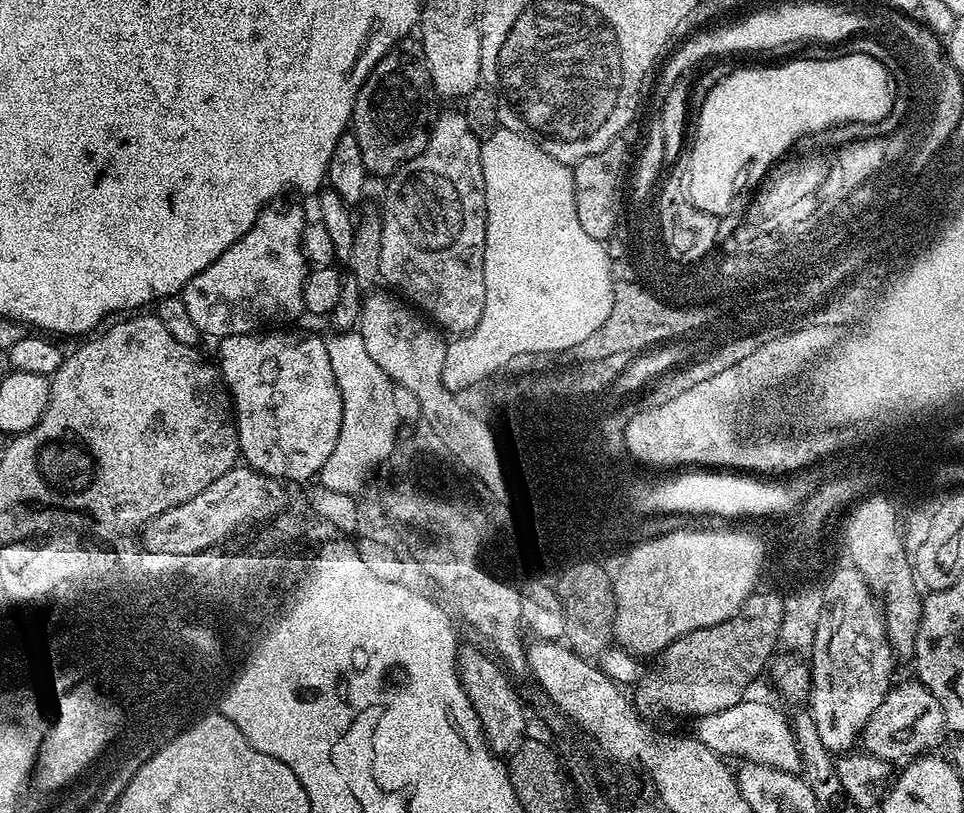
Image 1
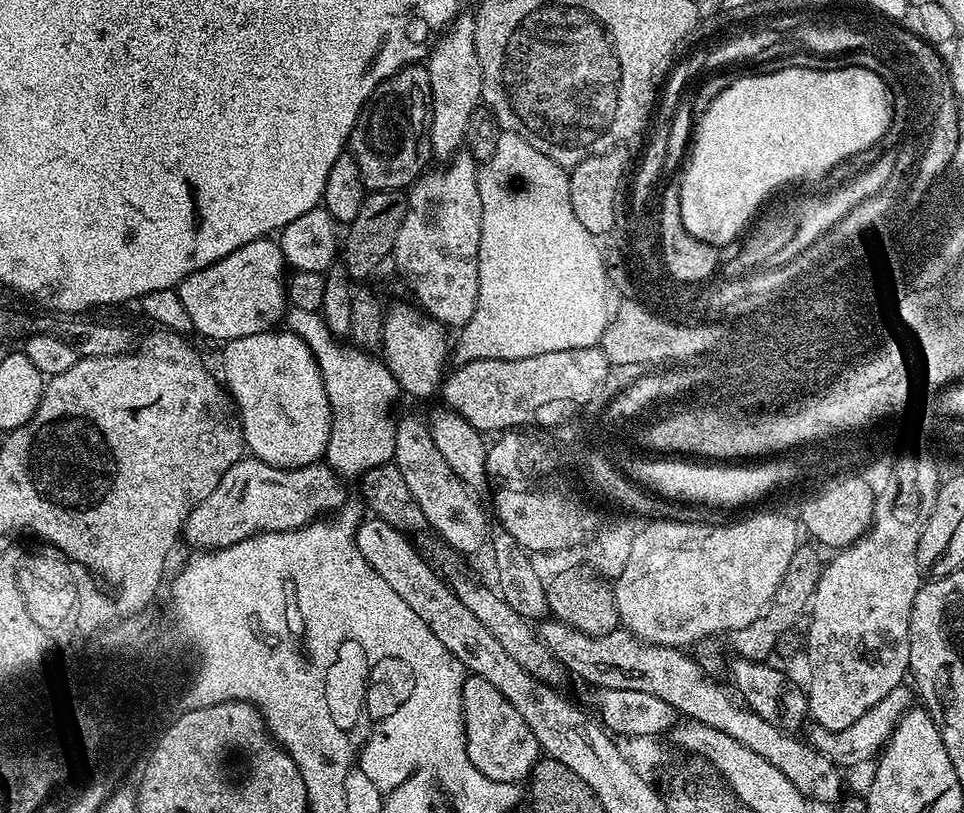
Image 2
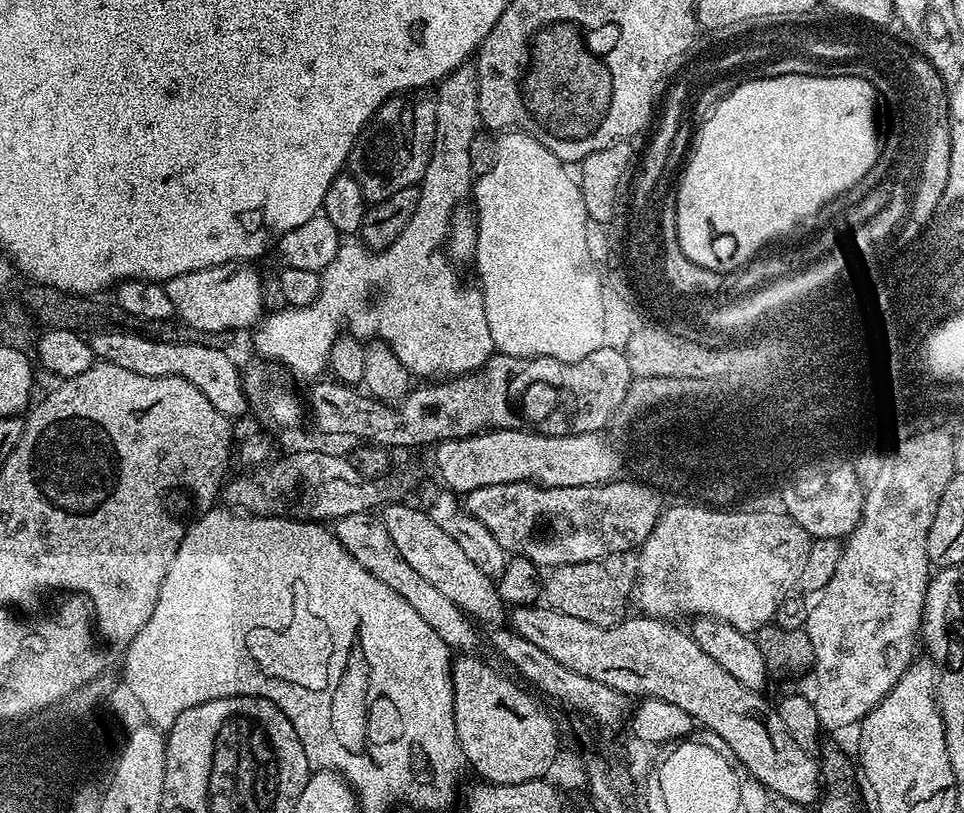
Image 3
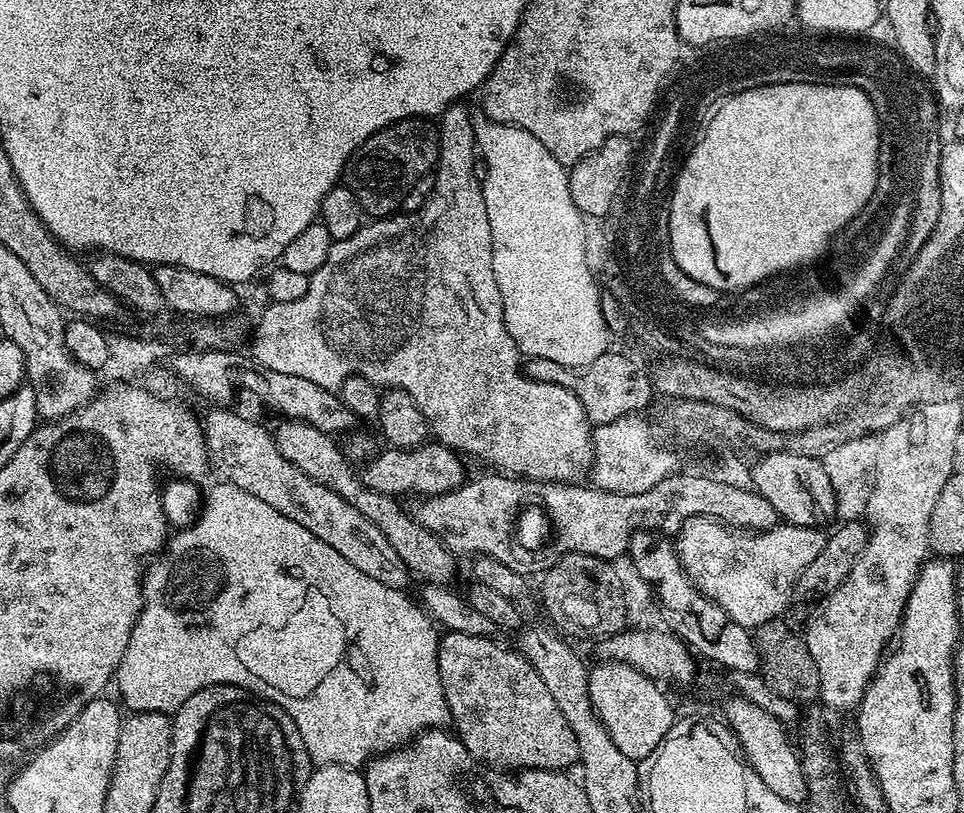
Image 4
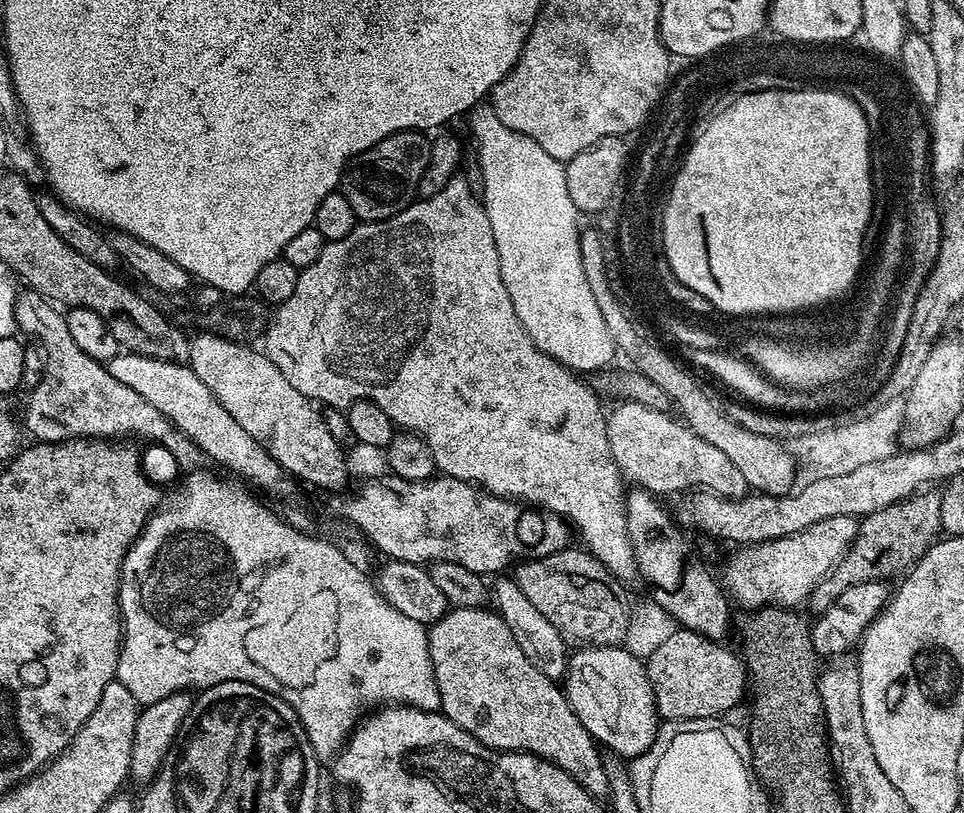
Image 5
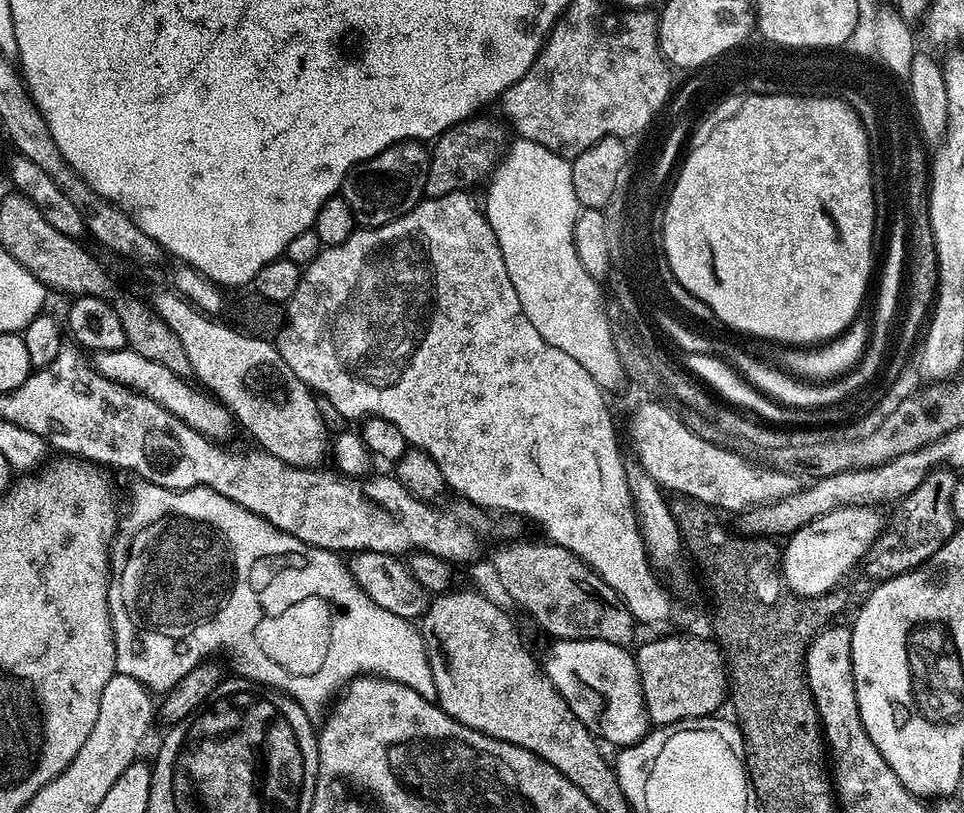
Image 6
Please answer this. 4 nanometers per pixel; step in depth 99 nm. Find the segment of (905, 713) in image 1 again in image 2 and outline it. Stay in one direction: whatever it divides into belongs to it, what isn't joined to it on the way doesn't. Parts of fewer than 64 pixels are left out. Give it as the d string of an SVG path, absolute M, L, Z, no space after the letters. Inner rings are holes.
M906 684L900 685L886 694L877 705L866 710L866 713L851 726L846 726L846 730L826 730L826 726L815 722L809 723L806 728L806 743L818 754L830 758L830 762L837 764L841 770L856 768L860 762L871 763L890 741L897 721L913 707L913 704L913 689Z

